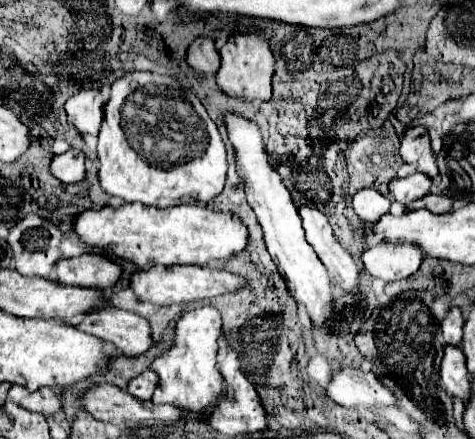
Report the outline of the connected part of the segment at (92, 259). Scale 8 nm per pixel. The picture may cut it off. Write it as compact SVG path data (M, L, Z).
M84 253L72 259L62 259L54 265L58 285L74 285L86 289L108 289L120 277L120 267L106 255Z

